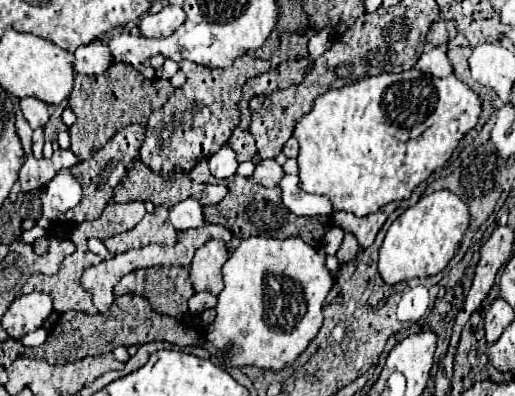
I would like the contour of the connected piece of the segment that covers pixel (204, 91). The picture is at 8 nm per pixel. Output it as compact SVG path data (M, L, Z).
M249 54L237 58L229 68L207 68L189 60L181 60L179 66L187 76L187 82L169 96L161 110L155 110L149 116L145 140L139 150L141 160L155 172L171 172L175 168L191 170L201 156L213 156L229 140L241 120L239 100L243 84L271 68L267 60Z

